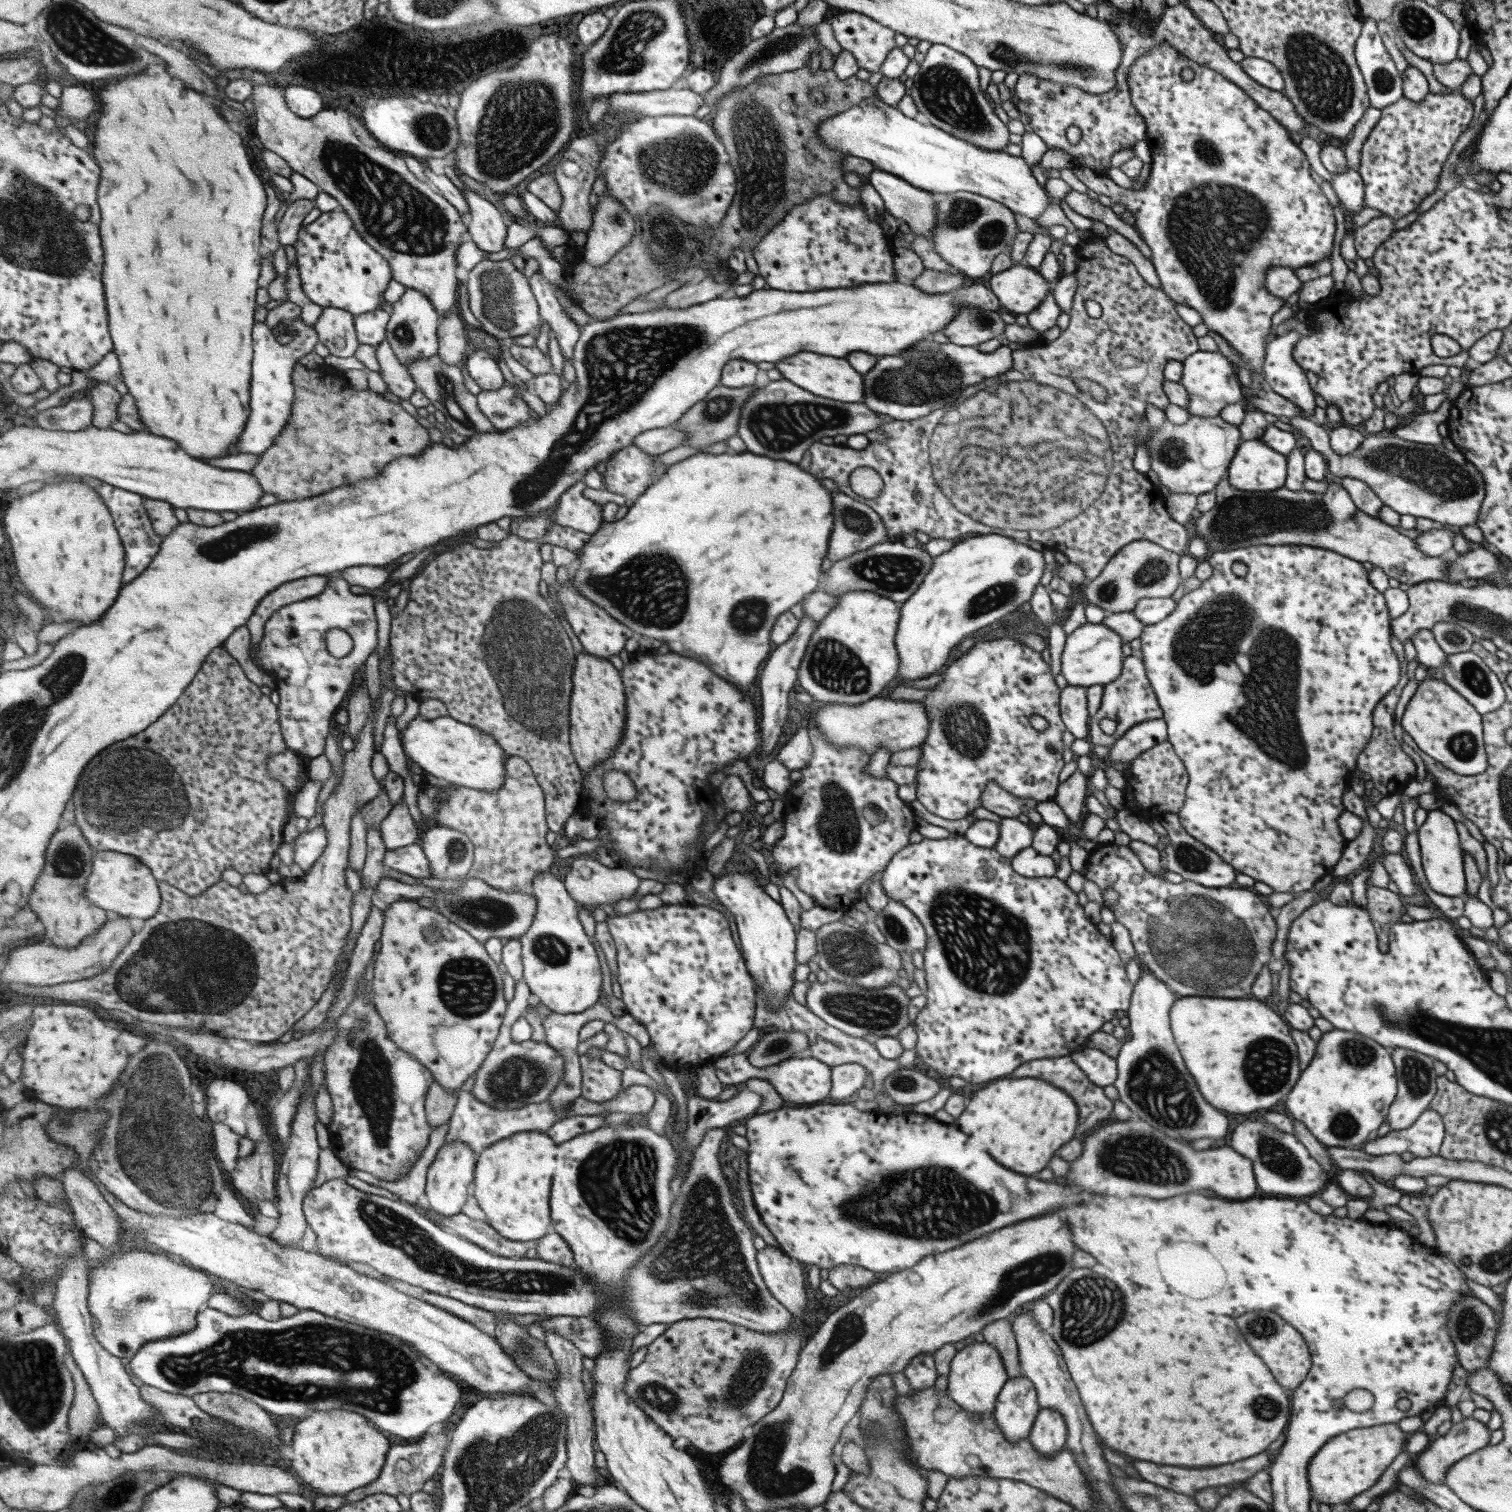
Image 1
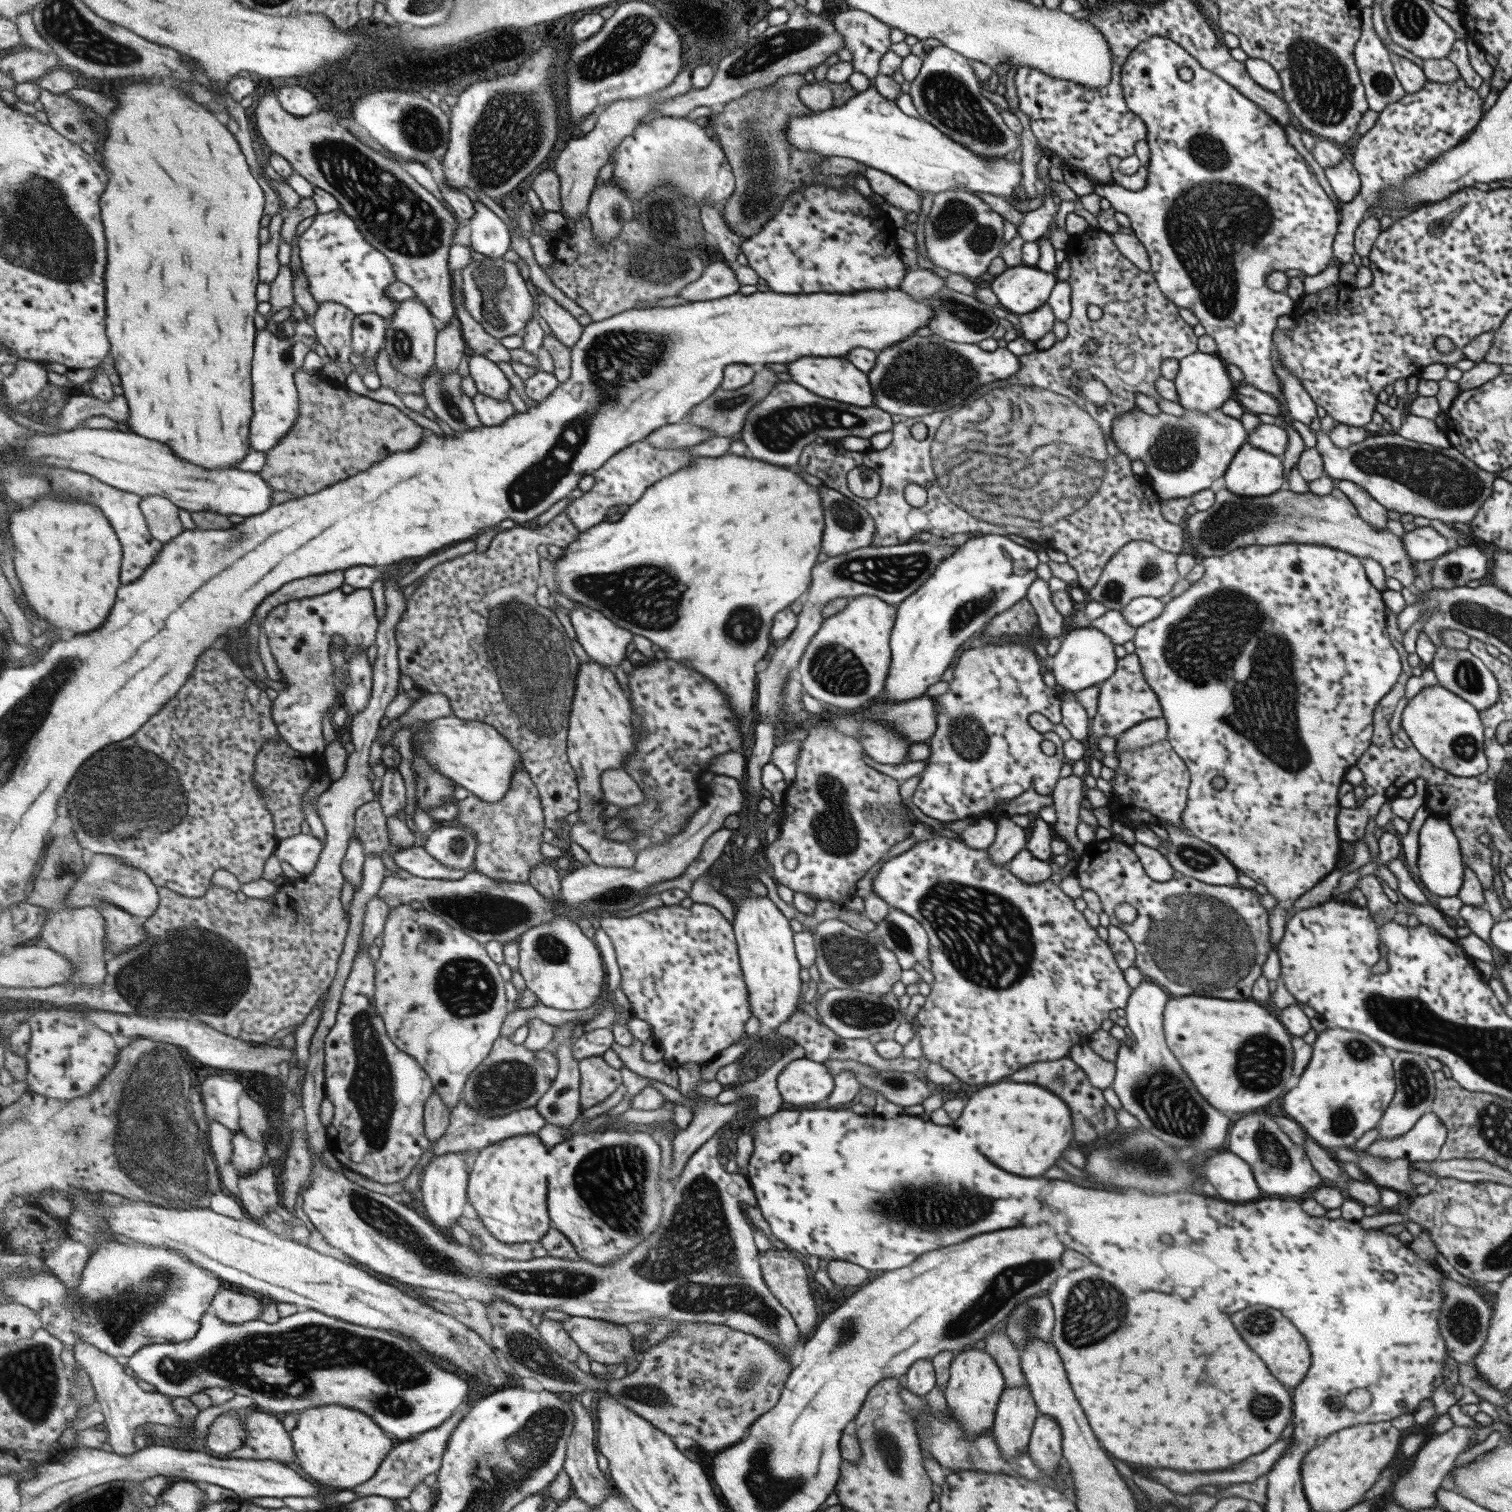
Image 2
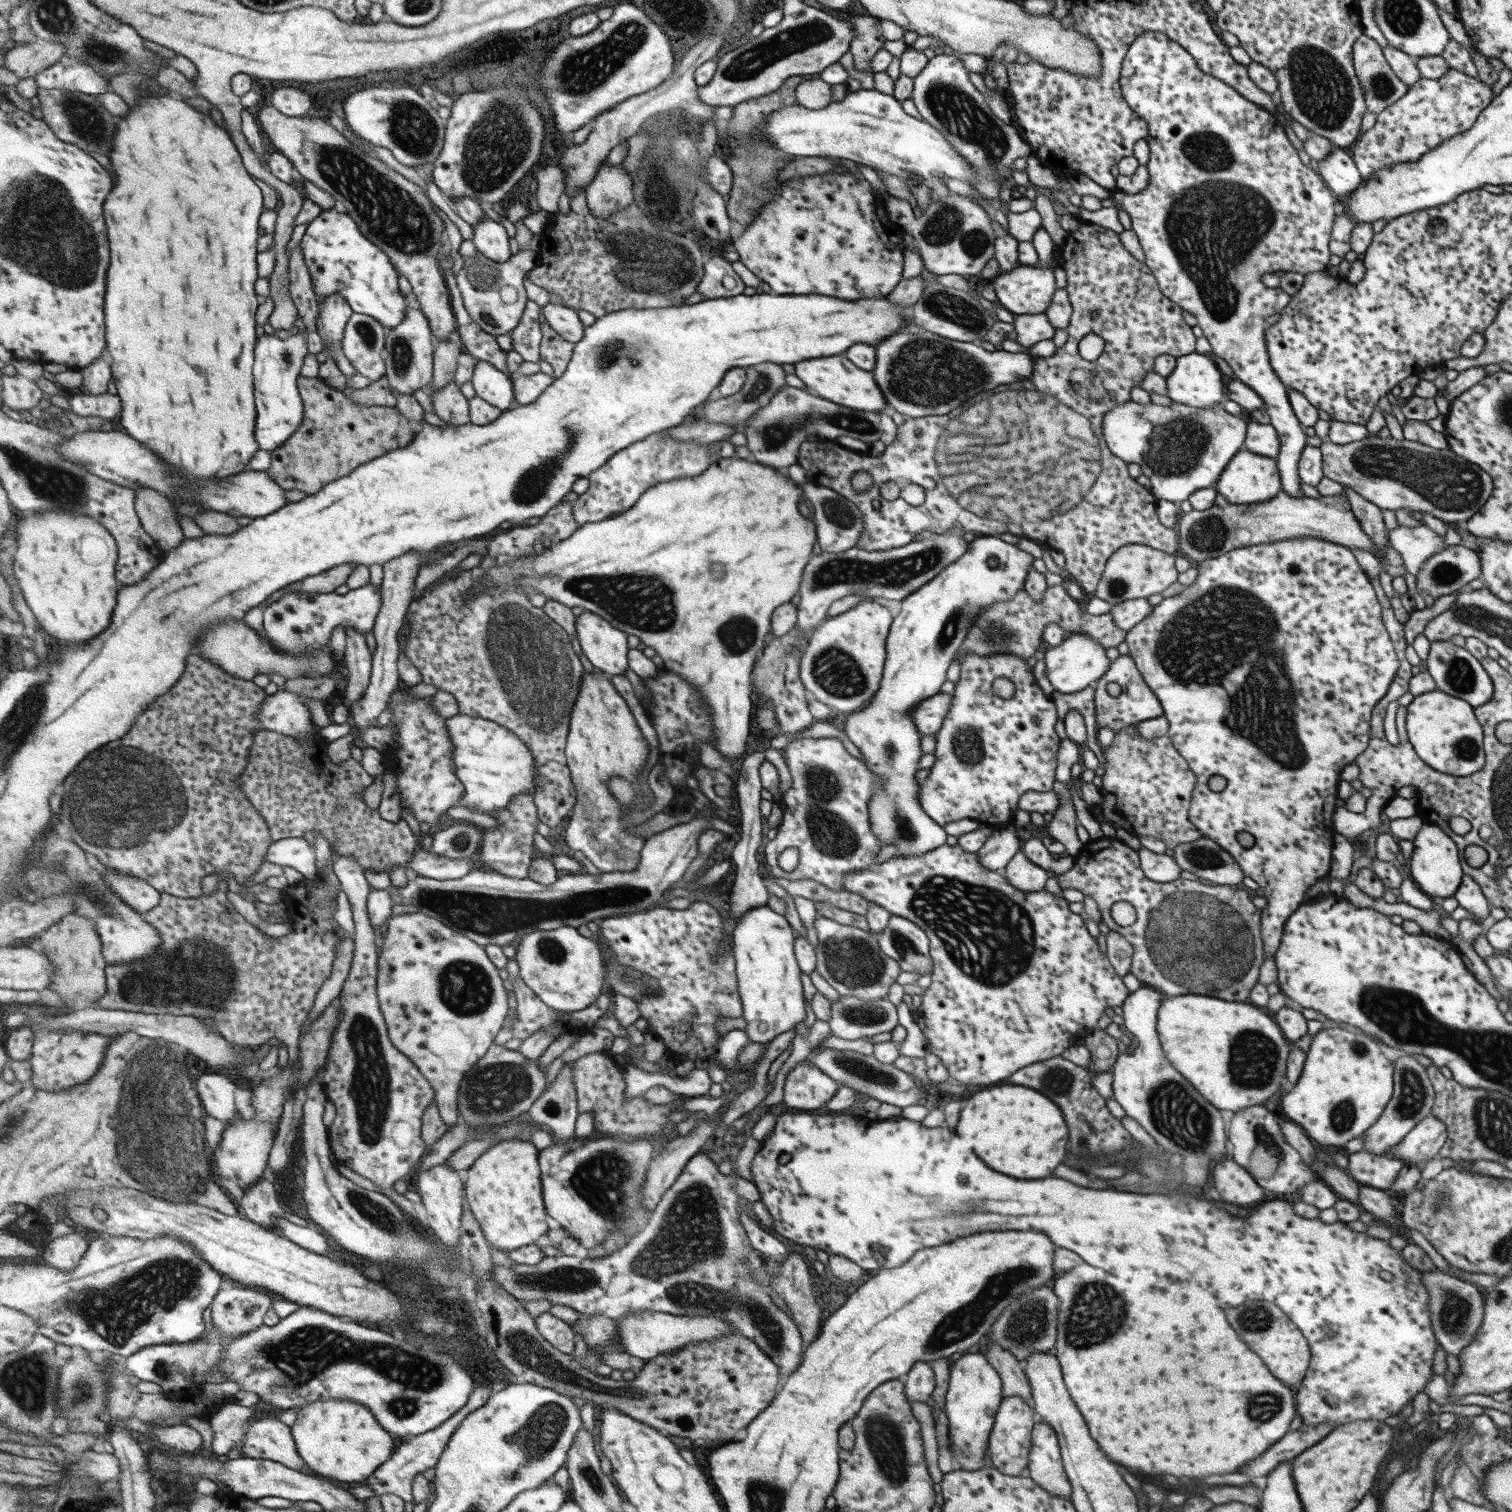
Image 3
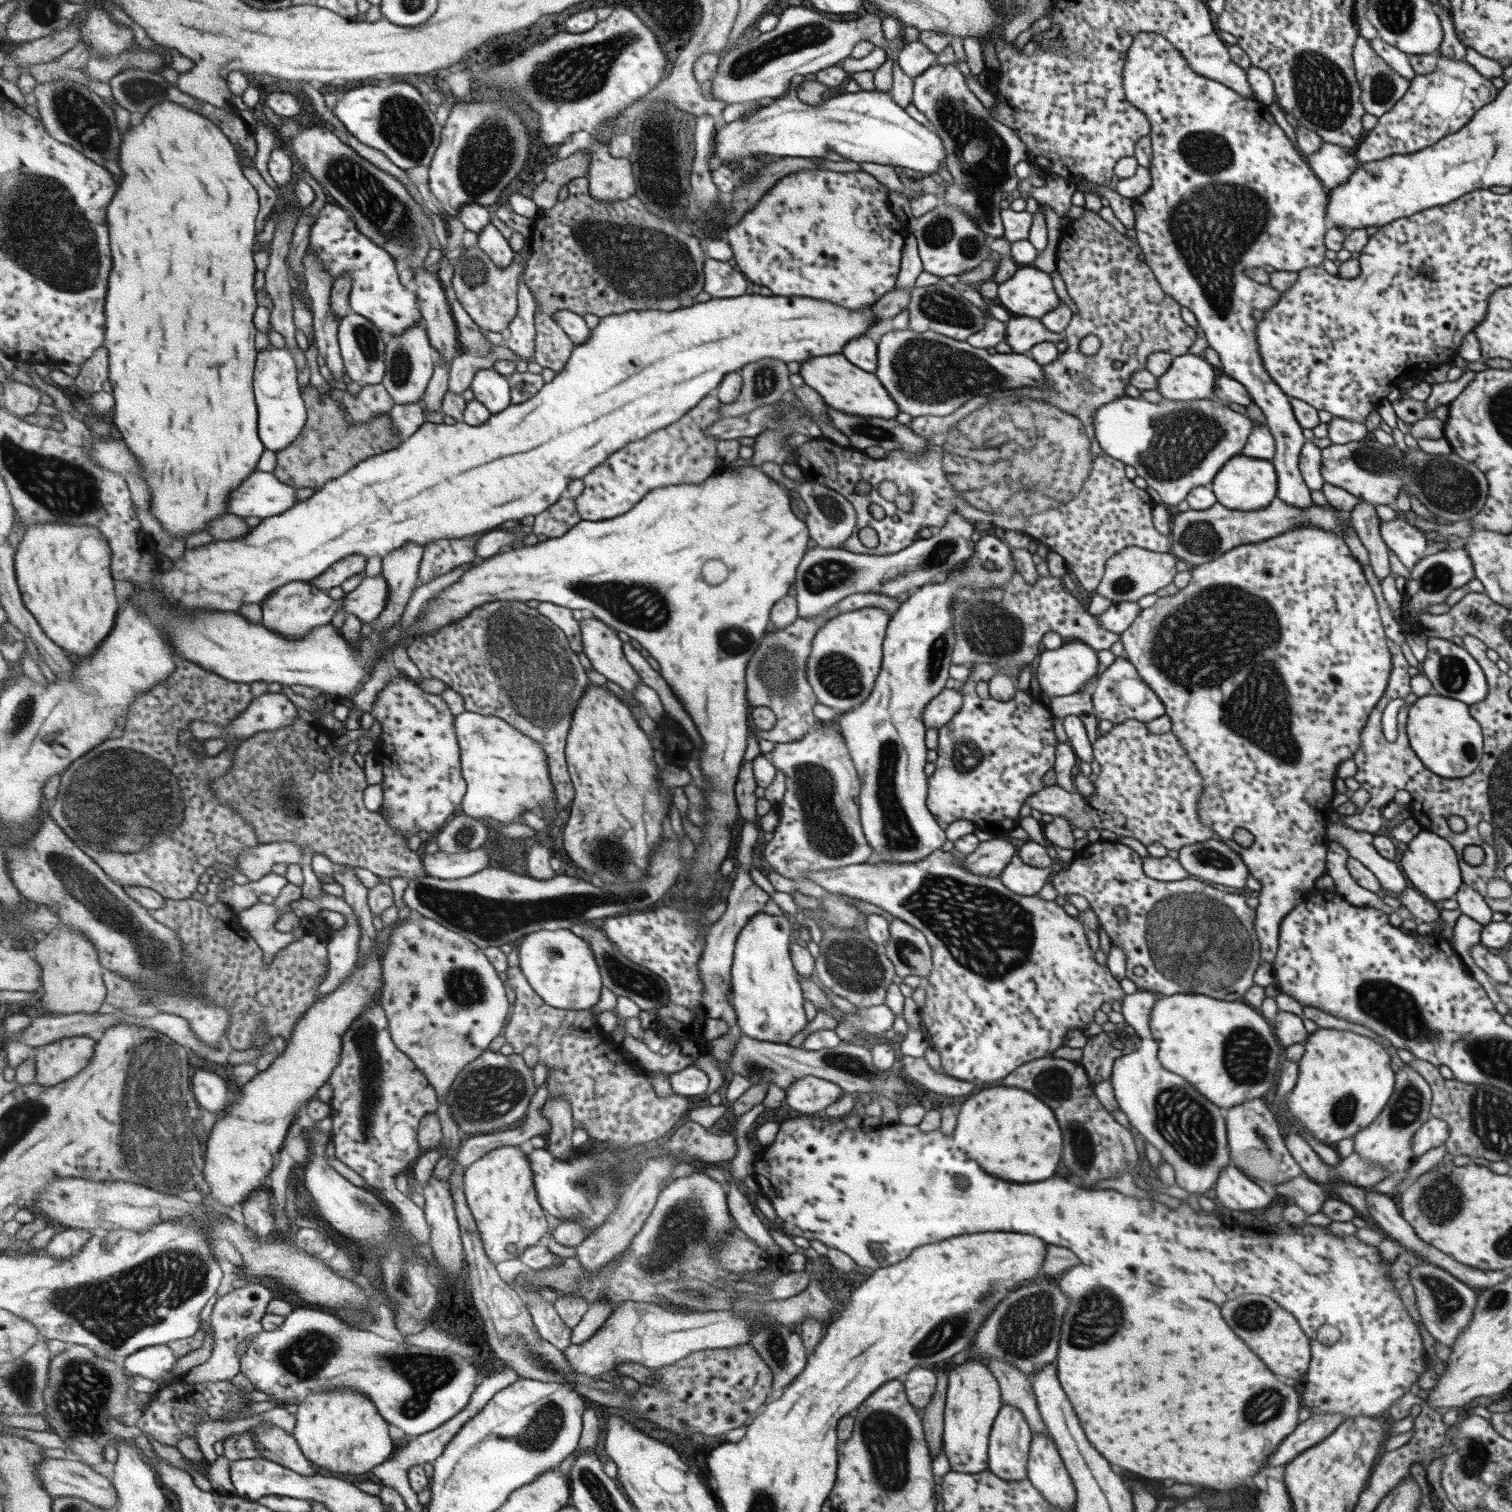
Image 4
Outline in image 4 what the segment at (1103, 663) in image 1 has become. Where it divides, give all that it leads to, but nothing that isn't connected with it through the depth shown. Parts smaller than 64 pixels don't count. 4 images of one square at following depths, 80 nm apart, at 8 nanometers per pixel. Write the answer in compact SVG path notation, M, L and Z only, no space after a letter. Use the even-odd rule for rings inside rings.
M1067 640L1055 650L1041 652L1035 678L1041 692L1044 691L1050 699L1075 693L1096 670L1095 650L1084 642Z

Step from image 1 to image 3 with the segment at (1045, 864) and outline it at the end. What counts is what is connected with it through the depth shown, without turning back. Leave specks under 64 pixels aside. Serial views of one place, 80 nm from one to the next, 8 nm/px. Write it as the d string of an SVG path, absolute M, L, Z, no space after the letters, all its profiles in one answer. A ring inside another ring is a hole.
M1017 851L1001 871L1012 887L1022 891L1038 891L1044 888L1050 872L1031 862L1023 851Z

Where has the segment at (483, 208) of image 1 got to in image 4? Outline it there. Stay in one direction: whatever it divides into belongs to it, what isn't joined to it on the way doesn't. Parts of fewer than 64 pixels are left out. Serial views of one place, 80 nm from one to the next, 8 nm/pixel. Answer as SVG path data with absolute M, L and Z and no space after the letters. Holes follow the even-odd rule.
M489 223L479 234L477 246L491 257L499 268L509 266L517 259L517 252L513 252L509 239L501 234L497 226Z

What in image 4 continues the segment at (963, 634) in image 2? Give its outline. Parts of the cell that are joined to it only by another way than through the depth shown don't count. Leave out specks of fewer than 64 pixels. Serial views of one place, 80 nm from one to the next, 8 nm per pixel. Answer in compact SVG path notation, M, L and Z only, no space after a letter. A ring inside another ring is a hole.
M982 535L973 544L971 558L964 561L962 569L952 569L949 578L939 584L926 583L913 590L909 598L903 599L893 615L890 615L885 636L882 642L882 658L880 669L869 696L863 702L836 717L839 734L845 740L845 746L853 761L860 778L859 788L859 820L867 844L872 848L872 854L867 863L900 863L915 862L925 858L935 849L939 849L945 840L944 830L939 828L935 819L929 814L925 800L927 796L927 777L922 769L925 766L924 745L925 728L922 721L924 706L939 694L947 682L947 668L951 665L951 654L955 644L955 631L952 623L952 606L957 589L967 587L971 593L987 591L993 587L1001 587L1009 583L1011 574L1016 572L1011 560L1011 552L1001 537ZM983 563L991 563L994 569L984 569Z

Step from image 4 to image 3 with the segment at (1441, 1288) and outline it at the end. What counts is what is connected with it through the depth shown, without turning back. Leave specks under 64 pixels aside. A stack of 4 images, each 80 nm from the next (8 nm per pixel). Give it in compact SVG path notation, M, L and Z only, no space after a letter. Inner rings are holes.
M1419 1272L1422 1276L1422 1283L1427 1289L1429 1300L1428 1307L1433 1312L1431 1328L1437 1344L1443 1350L1457 1358L1458 1354L1465 1348L1476 1335L1481 1326L1484 1300L1482 1295L1477 1291L1475 1285L1463 1282L1453 1275L1435 1272Z

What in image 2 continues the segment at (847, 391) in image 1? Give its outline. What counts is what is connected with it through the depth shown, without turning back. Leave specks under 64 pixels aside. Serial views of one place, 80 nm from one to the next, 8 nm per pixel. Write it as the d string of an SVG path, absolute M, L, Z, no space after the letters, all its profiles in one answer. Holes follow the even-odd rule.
M845 356L839 358L799 358L786 364L786 373L799 386L806 387L821 398L839 401L845 405L868 407L872 404L871 387L865 372L857 370Z

